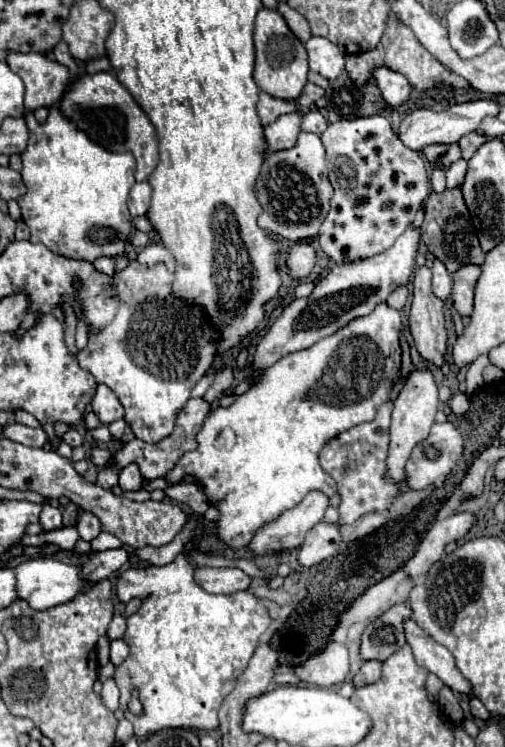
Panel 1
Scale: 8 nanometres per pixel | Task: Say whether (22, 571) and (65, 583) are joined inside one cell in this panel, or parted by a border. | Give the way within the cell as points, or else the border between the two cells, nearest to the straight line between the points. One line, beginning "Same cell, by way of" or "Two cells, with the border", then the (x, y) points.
Same cell, by way of (65, 582)

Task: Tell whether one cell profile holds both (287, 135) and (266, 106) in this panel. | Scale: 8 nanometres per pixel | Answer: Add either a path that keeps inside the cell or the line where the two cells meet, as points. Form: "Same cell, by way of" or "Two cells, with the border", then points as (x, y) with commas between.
Two cells, with the border (264, 126), (269, 125), (269, 123), (273, 123), (273, 121), (276, 121), (279, 117), (281, 117), (281, 115), (294, 113), (296, 110), (299, 110)

